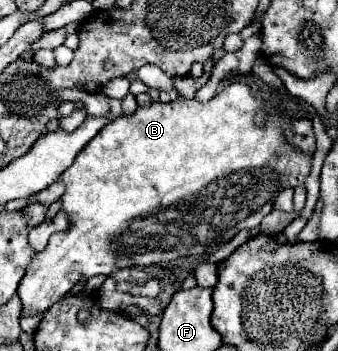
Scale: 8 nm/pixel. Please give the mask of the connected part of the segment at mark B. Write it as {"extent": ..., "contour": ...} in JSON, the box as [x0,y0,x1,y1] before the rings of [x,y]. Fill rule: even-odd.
{"extent":[17,82,311,314],"contour":[[[233,82],[231,86],[223,88],[219,94],[215,94],[209,102],[197,102],[197,100],[183,100],[183,102],[153,102],[147,108],[137,108],[137,112],[133,116],[119,116],[113,118],[75,158],[73,166],[67,168],[61,174],[61,180],[65,182],[65,192],[61,196],[61,210],[65,212],[65,216],[69,218],[69,228],[65,232],[57,232],[53,234],[53,238],[49,240],[47,248],[43,252],[33,254],[31,264],[27,266],[27,272],[17,288],[17,294],[21,296],[23,302],[23,314],[33,314],[33,312],[45,312],[49,310],[53,304],[57,304],[69,290],[73,290],[83,278],[91,278],[97,274],[105,274],[109,276],[113,270],[121,270],[121,268],[133,268],[133,266],[149,266],[149,264],[161,264],[161,262],[171,262],[177,258],[185,258],[185,256],[201,256],[203,252],[209,250],[209,246],[217,246],[217,244],[225,244],[229,242],[237,232],[241,230],[249,230],[261,224],[263,216],[267,216],[271,212],[271,206],[279,194],[279,188],[295,188],[301,186],[305,182],[305,178],[309,176],[309,168],[311,168],[311,154],[305,154],[301,150],[297,150],[295,146],[289,146],[289,142],[285,140],[283,128],[279,126],[283,118],[289,118],[283,108],[271,100],[267,102],[259,102],[259,94],[255,94],[247,84],[243,82]],[[259,104],[263,104],[269,112],[267,116],[267,126],[265,128],[257,128],[253,124],[253,116],[259,110]]]}

